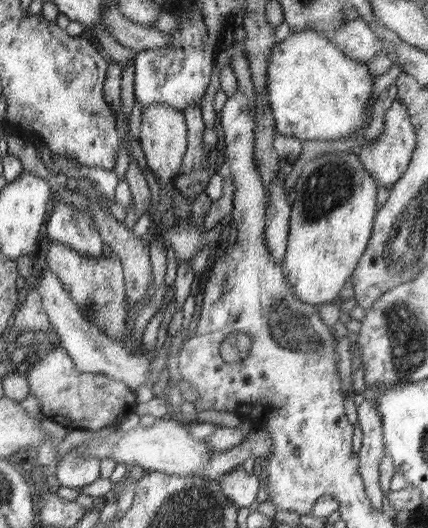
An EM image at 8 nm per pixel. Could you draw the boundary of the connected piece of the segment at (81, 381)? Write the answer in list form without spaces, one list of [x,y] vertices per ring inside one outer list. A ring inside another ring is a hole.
[[[57,343],[40,361],[30,365],[26,380],[29,381],[29,393],[42,406],[43,415],[69,430],[108,431],[137,408],[135,393],[124,383],[103,374],[78,371],[69,353]]]

